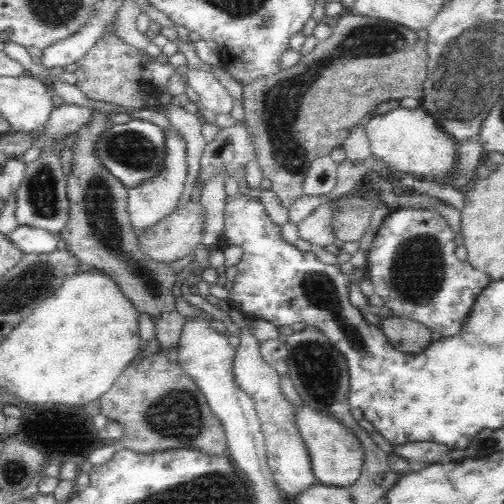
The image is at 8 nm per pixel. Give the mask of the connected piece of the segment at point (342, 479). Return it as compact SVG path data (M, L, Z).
M306 405L304 408L298 407L295 417L298 430L308 449L310 461L312 461L312 471L314 471L318 484L344 487L349 490L360 479L364 458L364 449L354 431L334 417L313 410Z

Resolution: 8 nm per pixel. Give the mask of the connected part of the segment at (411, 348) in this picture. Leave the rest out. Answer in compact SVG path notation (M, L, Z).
M391 315L381 320L383 334L390 345L404 354L422 354L432 341L432 332L419 322Z

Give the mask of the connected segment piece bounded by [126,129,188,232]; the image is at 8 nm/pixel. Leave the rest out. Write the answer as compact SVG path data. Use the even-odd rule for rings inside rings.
M168 130L166 134L166 152L164 170L154 178L140 184L139 187L127 189L127 211L130 224L134 232L148 230L160 222L163 218L170 216L178 204L178 198L182 194L184 182L186 182L186 145L182 134L176 130Z

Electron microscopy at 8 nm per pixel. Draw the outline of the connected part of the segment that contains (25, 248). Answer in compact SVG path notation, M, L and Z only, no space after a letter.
M20 225L7 234L12 242L19 246L23 254L50 254L58 249L60 235L48 232L41 228Z

